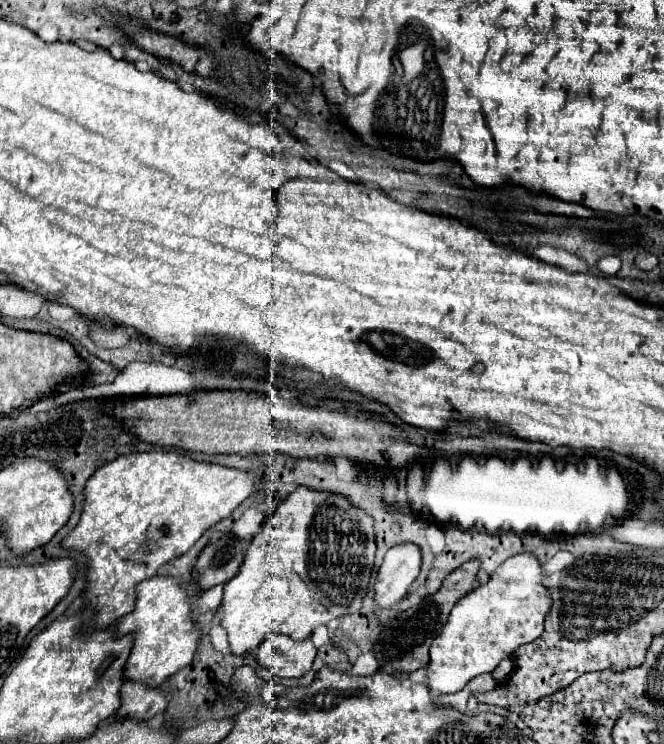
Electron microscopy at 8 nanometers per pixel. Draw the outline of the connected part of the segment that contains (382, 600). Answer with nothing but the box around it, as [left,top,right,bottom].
[374,544,422,608]

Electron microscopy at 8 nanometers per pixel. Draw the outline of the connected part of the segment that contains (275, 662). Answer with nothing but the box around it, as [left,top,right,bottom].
[256,634,316,678]

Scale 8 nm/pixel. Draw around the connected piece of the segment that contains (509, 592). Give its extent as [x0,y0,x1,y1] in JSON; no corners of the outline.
[426,554,552,692]

